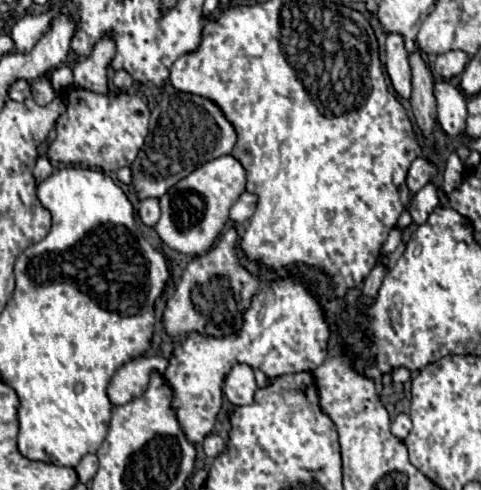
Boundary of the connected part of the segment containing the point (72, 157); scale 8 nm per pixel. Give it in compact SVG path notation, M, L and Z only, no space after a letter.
M69 86L67 90L59 92L59 98L65 102L65 112L57 118L57 136L55 140L49 144L49 160L55 162L63 162L63 164L77 164L77 166L89 166L95 170L103 170L103 172L115 172L123 166L129 166L139 148L143 146L143 140L147 136L147 124L149 124L149 108L147 104L137 98L135 94L97 94L85 88L77 88L77 86Z

